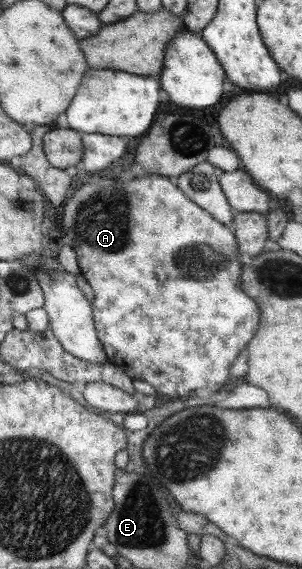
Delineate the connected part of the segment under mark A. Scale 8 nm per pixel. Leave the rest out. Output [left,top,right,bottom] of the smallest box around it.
[60,174,259,399]

